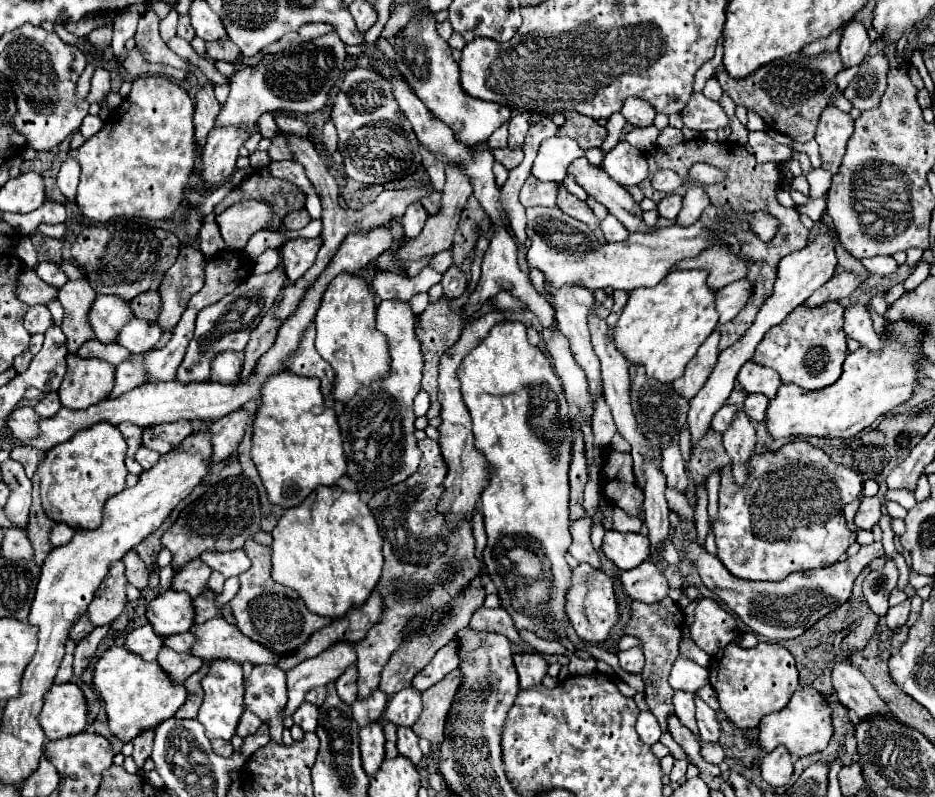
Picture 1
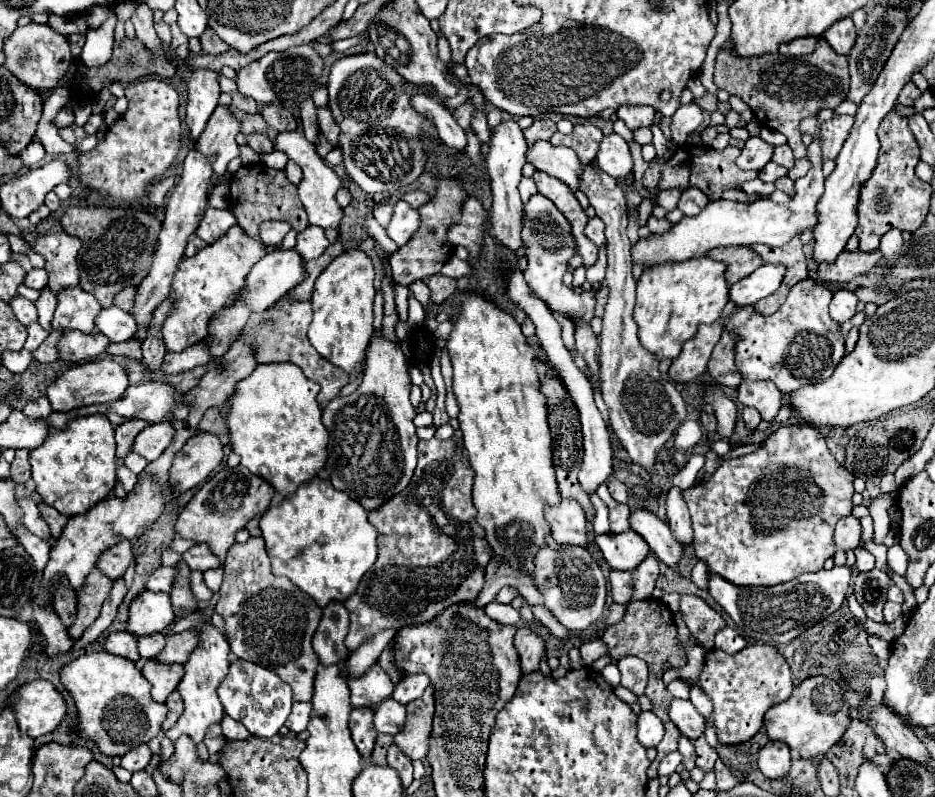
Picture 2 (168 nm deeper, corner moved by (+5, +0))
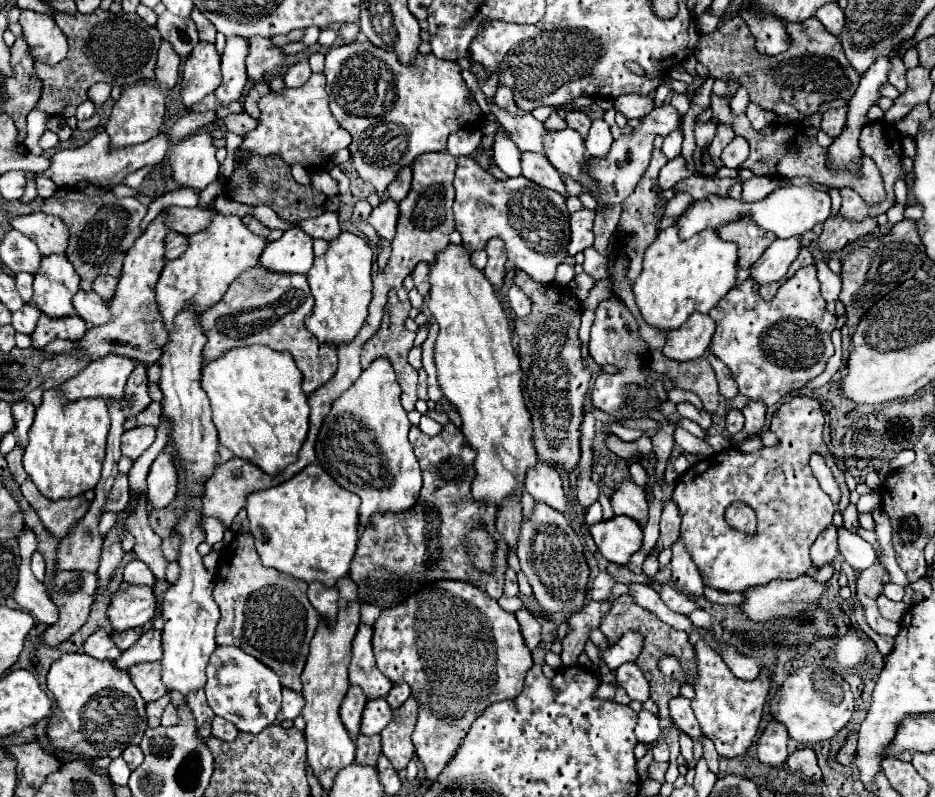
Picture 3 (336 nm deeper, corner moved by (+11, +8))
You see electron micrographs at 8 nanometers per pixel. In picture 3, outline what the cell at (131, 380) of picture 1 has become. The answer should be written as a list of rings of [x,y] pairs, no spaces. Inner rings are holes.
[[[260,265],[244,271],[230,283],[222,301],[204,311],[198,319],[200,329],[208,337],[202,353],[204,363],[222,357],[222,353],[234,347],[248,347],[254,343],[266,345],[274,351],[292,353],[298,369],[306,379],[306,383],[302,383],[302,391],[306,395],[314,393],[332,379],[338,367],[338,357],[332,345],[320,345],[316,337],[306,331],[304,317],[312,313],[312,305],[314,299],[310,295],[306,275],[270,273]]]

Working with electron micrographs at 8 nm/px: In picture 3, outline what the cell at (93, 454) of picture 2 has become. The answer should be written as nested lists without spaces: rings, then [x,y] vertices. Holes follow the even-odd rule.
[[[56,389],[46,391],[40,407],[36,407],[36,417],[30,427],[28,445],[22,459],[24,469],[38,491],[56,501],[94,489],[100,481],[108,429],[110,417],[104,399],[66,401]]]

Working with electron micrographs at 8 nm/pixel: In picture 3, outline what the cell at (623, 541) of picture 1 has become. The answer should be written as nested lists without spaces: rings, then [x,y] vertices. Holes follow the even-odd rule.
[[[626,515],[592,525],[590,535],[602,557],[618,565],[626,565],[642,545],[642,527]]]

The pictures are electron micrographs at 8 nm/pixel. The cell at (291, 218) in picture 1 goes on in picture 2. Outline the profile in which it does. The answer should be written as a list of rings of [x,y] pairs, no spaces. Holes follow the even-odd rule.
[[[268,221],[264,225],[260,225],[260,239],[266,245],[280,245],[280,241],[284,239],[284,235],[290,231],[290,225],[280,223],[280,221]]]

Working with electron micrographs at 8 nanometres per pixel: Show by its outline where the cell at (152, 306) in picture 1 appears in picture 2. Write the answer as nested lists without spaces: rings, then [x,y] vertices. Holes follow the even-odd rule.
[[[126,287],[126,289],[122,289],[122,291],[116,293],[116,297],[114,297],[114,305],[120,307],[122,311],[130,311],[132,305],[134,305],[134,293],[136,293],[136,287]]]

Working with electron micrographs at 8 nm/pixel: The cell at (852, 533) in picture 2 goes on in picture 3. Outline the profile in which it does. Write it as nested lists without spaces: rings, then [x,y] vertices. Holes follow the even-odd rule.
[[[830,523],[828,529],[820,533],[818,541],[810,549],[810,555],[816,567],[832,563],[838,557],[838,527],[836,525]]]

